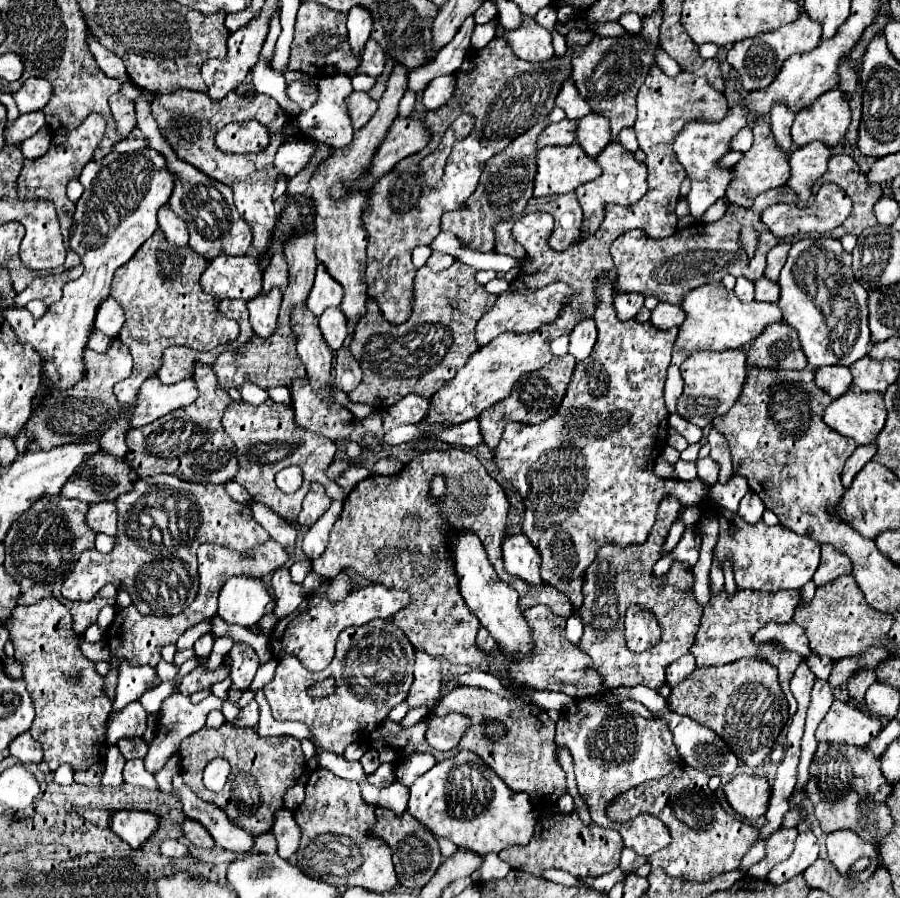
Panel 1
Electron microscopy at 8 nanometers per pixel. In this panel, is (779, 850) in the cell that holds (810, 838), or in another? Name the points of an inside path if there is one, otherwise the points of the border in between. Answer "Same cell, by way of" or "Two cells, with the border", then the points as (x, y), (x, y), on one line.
Two cells, with the border (766, 880), (768, 873), (778, 863), (787, 861), (790, 858), (790, 855), (794, 850), (795, 840), (797, 839), (799, 833)

